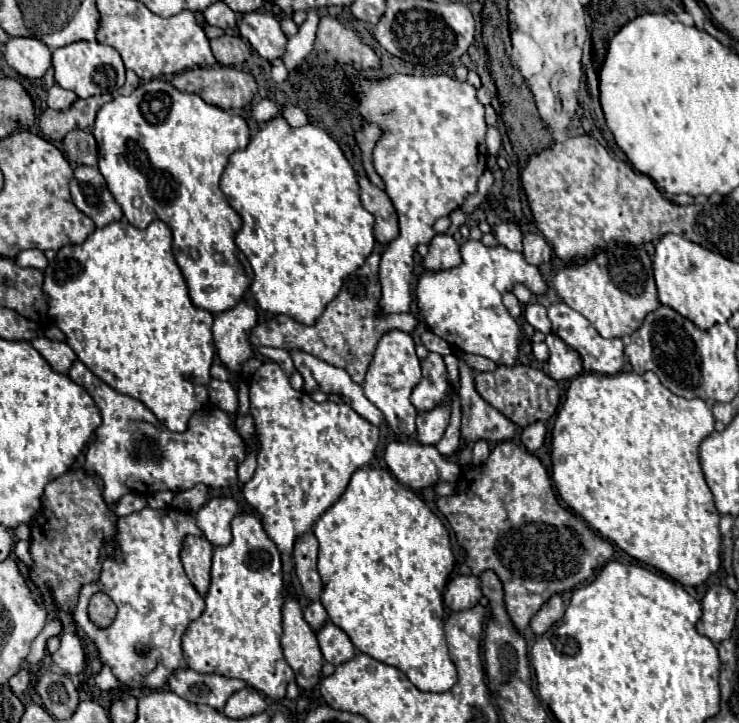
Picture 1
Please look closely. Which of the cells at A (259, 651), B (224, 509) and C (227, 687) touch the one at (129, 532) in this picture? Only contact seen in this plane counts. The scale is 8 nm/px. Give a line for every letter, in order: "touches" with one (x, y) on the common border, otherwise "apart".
A: touches (186, 628)
B: touches (198, 526)
C: touches (172, 672)

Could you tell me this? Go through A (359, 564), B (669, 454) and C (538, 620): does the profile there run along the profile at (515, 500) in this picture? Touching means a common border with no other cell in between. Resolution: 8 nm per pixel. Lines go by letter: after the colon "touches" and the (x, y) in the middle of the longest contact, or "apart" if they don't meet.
A: touches (445, 523)
B: touches (552, 483)
C: touches (543, 604)

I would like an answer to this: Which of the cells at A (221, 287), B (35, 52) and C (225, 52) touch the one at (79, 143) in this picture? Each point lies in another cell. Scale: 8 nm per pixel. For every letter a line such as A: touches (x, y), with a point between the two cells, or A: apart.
A: touches (96, 145)
B: apart
C: apart

